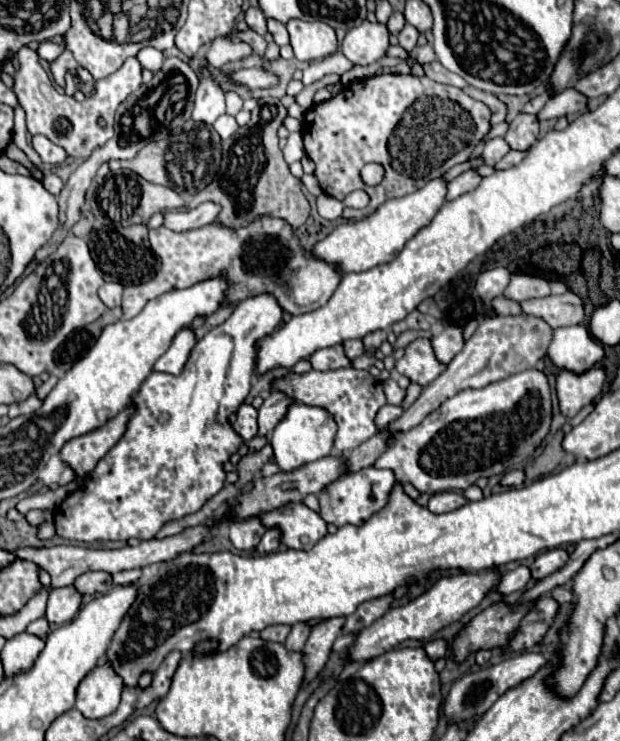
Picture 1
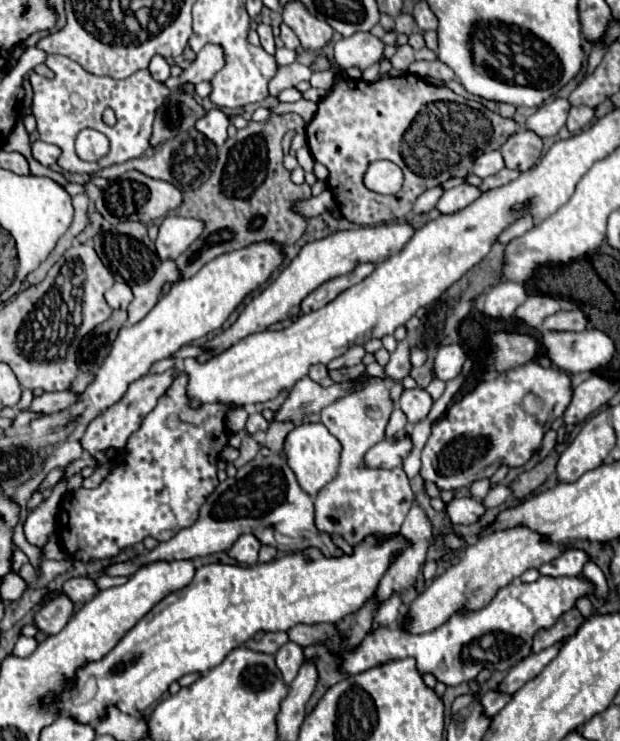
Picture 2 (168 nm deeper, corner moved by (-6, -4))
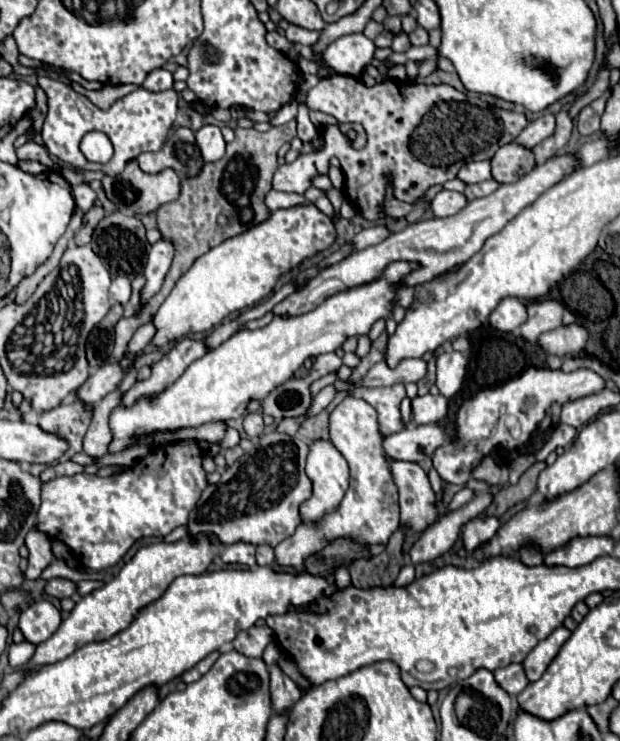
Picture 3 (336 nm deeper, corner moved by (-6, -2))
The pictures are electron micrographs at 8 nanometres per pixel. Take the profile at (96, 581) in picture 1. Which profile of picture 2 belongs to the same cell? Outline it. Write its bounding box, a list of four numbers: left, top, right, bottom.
[61,578,99,604]

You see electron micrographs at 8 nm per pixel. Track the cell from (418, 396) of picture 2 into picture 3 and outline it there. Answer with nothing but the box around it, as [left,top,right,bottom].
[411,394,447,424]

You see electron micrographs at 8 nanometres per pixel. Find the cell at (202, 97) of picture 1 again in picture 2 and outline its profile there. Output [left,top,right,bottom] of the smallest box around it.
[195,108,229,146]

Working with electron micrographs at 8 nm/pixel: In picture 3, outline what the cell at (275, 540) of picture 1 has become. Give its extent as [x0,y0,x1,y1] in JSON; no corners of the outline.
[257,544,275,566]

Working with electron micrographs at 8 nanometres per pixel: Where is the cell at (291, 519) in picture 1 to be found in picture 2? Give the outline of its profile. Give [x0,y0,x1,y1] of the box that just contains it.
[109,452,341,576]

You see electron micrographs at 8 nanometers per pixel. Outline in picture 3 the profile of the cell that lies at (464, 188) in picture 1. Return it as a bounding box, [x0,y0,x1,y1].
[431,190,467,218]

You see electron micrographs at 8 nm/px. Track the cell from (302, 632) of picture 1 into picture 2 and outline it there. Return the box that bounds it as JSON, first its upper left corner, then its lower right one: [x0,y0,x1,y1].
[275,642,303,684]

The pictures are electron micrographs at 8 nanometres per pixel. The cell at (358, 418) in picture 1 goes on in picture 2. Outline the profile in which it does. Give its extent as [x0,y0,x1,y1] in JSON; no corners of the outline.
[315,378,413,546]

